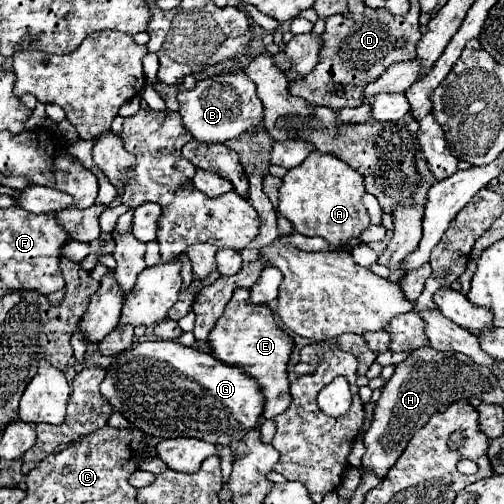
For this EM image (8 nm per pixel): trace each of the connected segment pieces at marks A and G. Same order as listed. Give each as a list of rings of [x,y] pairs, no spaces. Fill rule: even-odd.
[[[314,150],[304,164],[288,170],[280,186],[278,214],[288,218],[296,232],[304,236],[322,236],[330,250],[340,250],[348,240],[360,238],[362,230],[368,228],[370,216],[362,204],[364,176],[356,174],[350,166],[344,166],[332,154],[320,154]]]
[[[140,342],[112,358],[100,392],[148,436],[190,436],[210,444],[228,446],[260,426],[264,392],[252,376],[238,366],[228,366],[214,356],[176,342]]]

